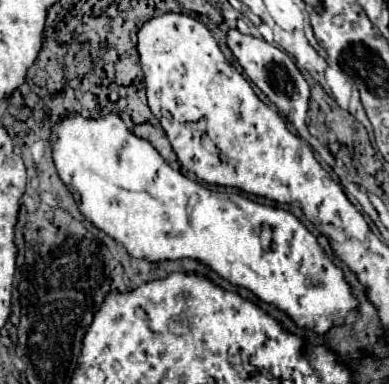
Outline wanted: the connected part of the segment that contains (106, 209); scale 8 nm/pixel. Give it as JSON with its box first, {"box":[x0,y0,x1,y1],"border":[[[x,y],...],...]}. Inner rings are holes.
{"box":[52,112,360,336],"border":[[[74,112],[60,118],[52,126],[52,158],[60,180],[72,192],[86,220],[120,242],[132,258],[148,262],[192,258],[202,262],[230,284],[248,288],[262,302],[290,316],[298,328],[312,330],[318,336],[324,336],[334,326],[344,326],[346,318],[360,306],[344,270],[326,256],[318,238],[292,212],[254,202],[242,194],[216,192],[186,178],[148,140],[136,136],[118,112],[102,118],[84,118],[80,112]],[[264,226],[272,228],[270,250],[260,240]]]}

